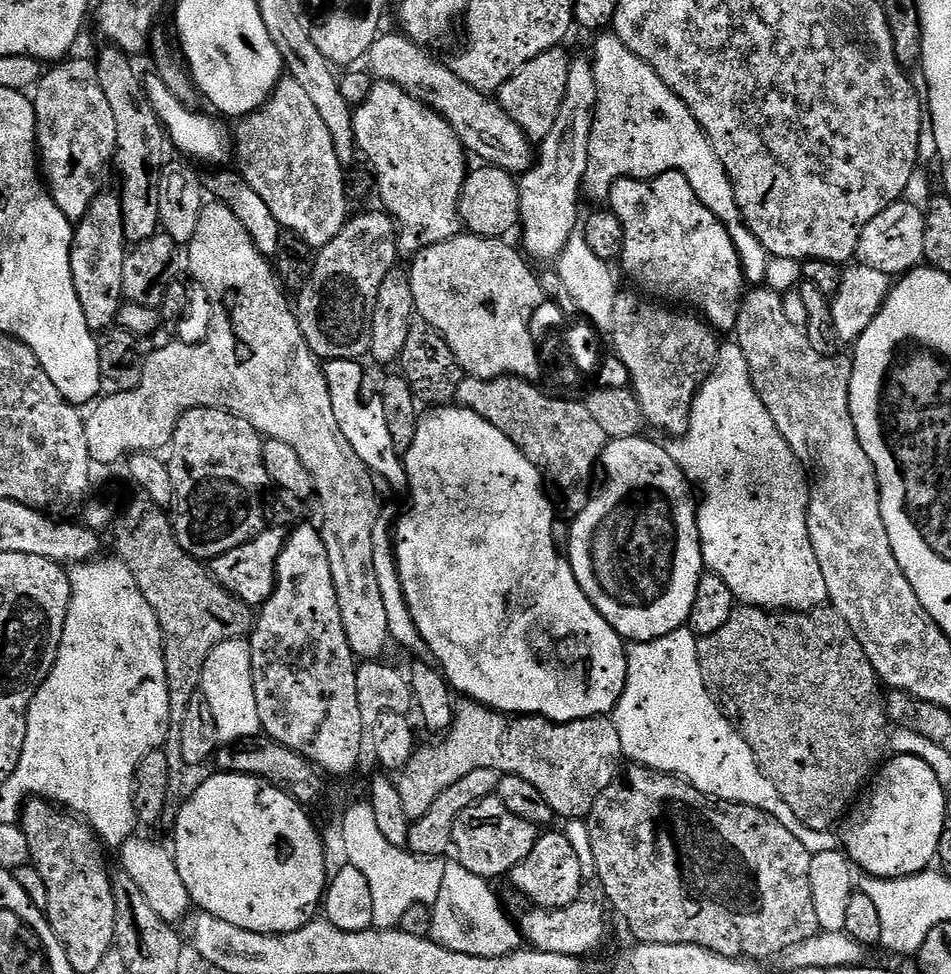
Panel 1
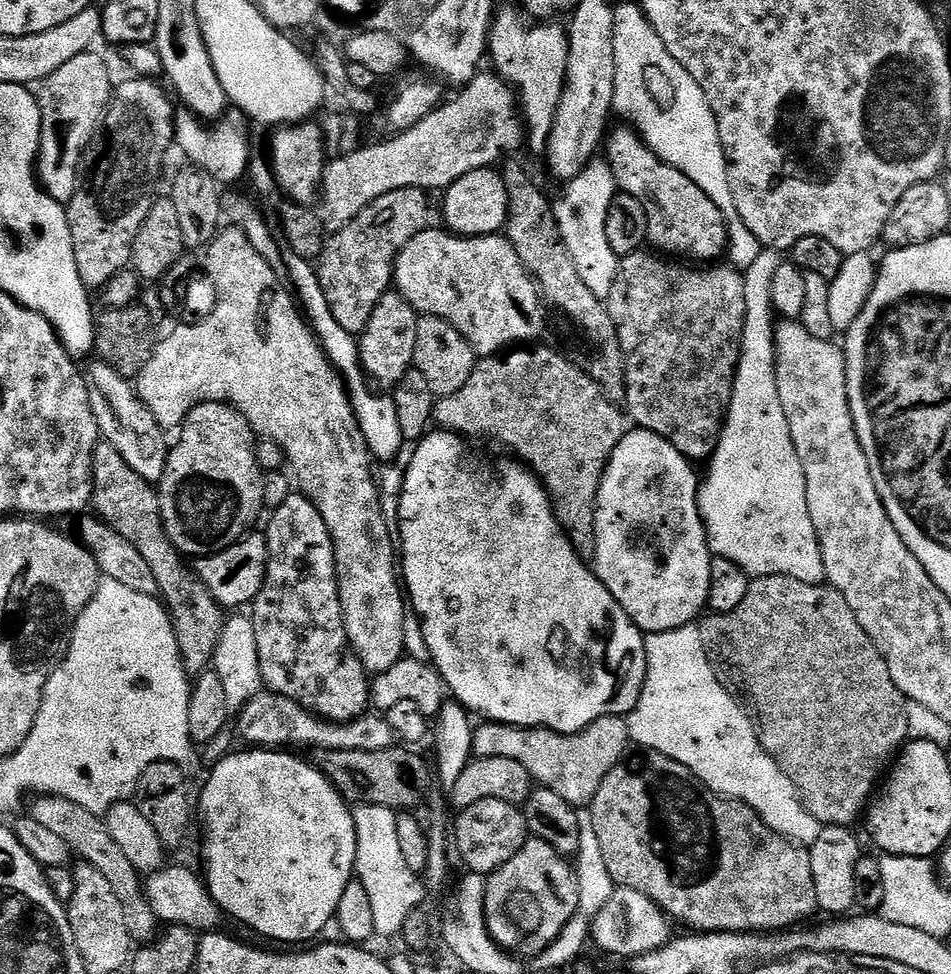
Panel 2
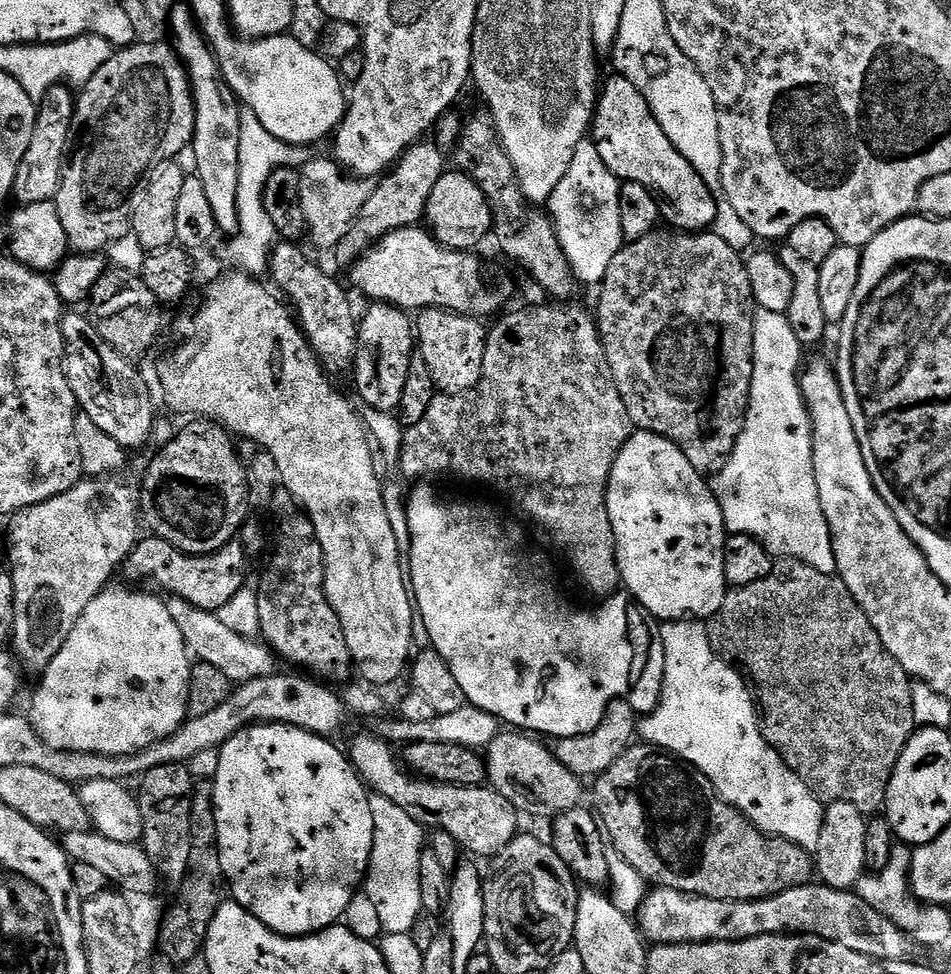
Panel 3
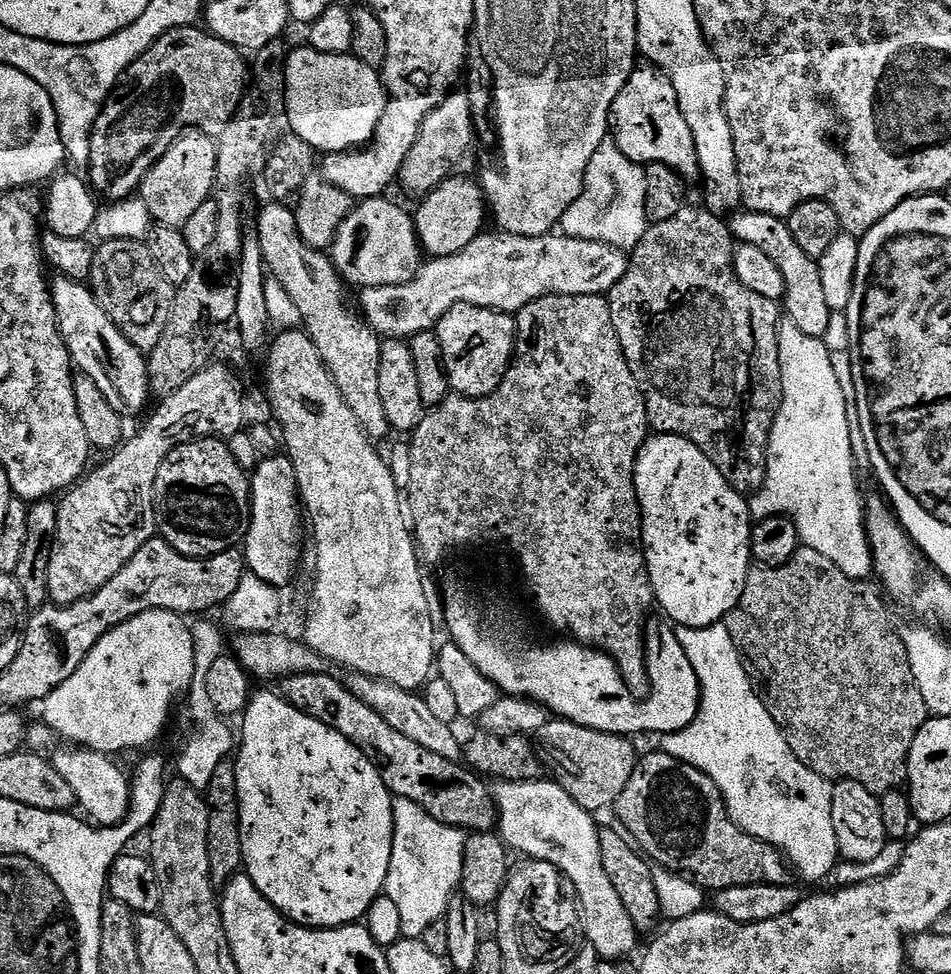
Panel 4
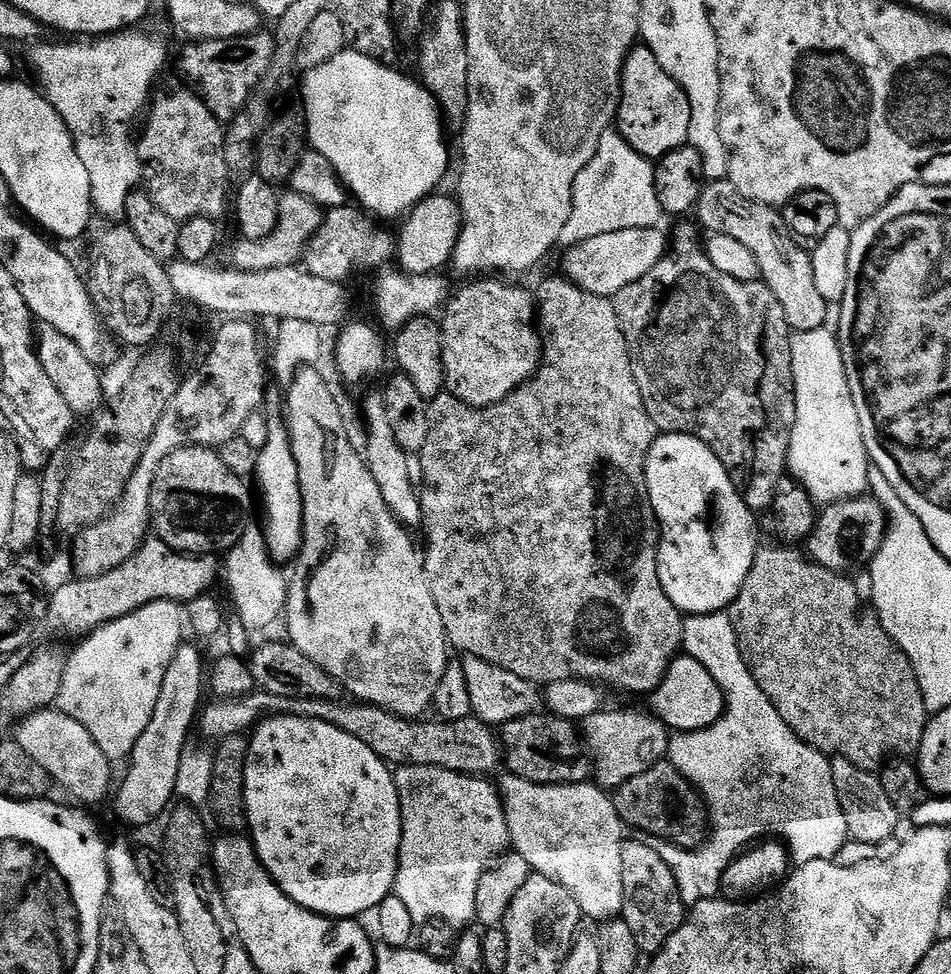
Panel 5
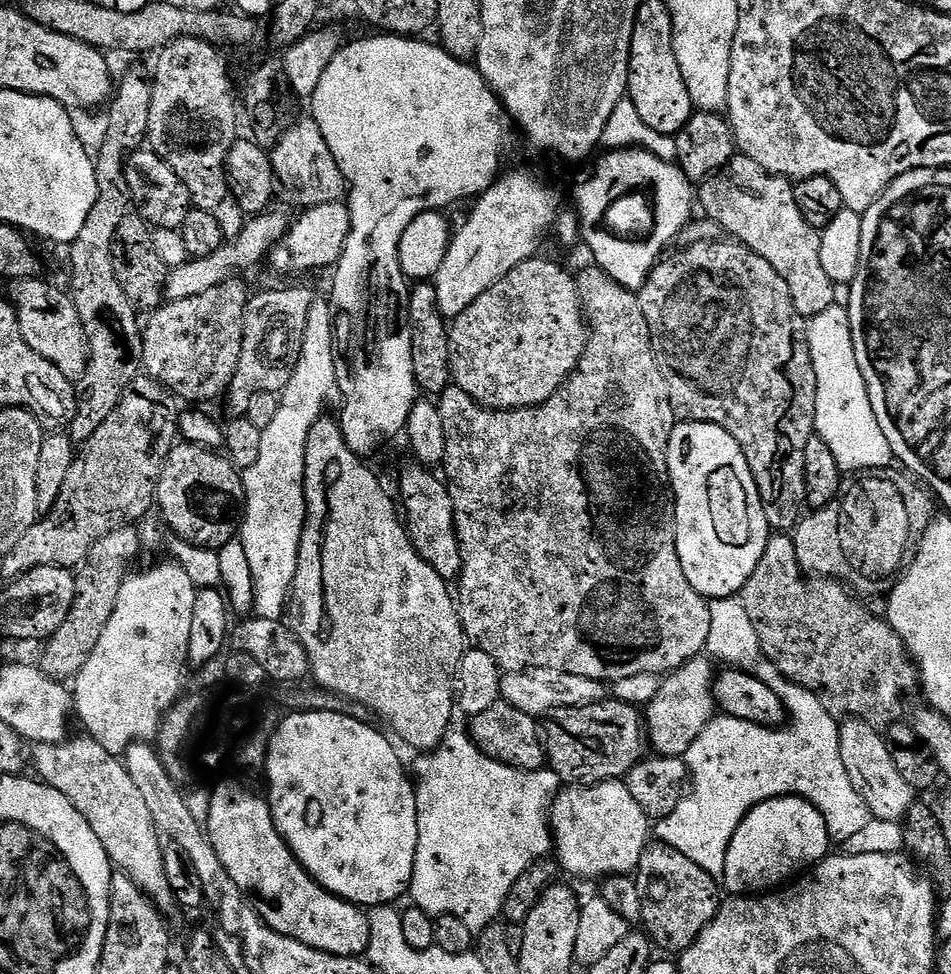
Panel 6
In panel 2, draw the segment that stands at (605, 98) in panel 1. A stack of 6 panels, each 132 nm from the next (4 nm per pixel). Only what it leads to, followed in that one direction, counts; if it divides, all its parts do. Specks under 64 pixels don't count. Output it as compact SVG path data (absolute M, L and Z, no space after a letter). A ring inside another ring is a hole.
M617 3L614 8L614 102L612 106L615 115L617 117L620 115L621 118L624 119L621 121L627 122L635 129L640 139L647 144L648 149L651 150L659 160L665 160L670 166L682 170L682 174L686 174L686 178L690 178L690 182L694 182L694 186L698 186L702 190L702 194L706 194L706 198L710 198L710 202L714 202L714 206L718 206L718 210L722 210L722 218L728 227L727 259L731 262L731 265L737 269L746 270L749 268L749 266L753 264L754 258L758 258L758 254L762 250L762 245L758 242L758 238L754 238L754 234L750 234L746 222L742 222L742 218L738 214L738 206L734 206L734 194L728 181L728 159L724 157L724 147L722 146L722 138L718 134L718 122L716 121L714 110L710 110L710 102L706 102L706 94L702 94L702 86L698 86L698 82L694 82L694 78L690 78L687 70L676 61L674 54L670 54L670 50L666 50L662 38L658 38L654 26L646 18L644 9L639 3L620 5Z

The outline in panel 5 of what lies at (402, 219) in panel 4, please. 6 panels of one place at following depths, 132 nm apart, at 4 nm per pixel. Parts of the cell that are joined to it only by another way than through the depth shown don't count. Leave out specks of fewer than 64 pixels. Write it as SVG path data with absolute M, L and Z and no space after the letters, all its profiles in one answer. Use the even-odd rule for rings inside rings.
M359 206L333 208L318 234L312 239L306 251L307 271L318 278L344 284L355 272L368 272L371 268L380 268L383 264L393 263L398 252L398 244L392 236L378 223L377 217L367 213Z

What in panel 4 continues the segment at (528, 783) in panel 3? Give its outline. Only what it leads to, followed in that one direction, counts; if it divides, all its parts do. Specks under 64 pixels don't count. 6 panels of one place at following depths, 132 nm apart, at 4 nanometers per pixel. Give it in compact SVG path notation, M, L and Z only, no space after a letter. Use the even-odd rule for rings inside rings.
M549 719L546 727L540 729L538 740L554 755L561 756L568 763L570 771L576 772L576 776L566 780L566 787L572 797L589 810L597 810L603 804L615 805L638 767L638 756L636 760L636 752L628 741L631 739L615 732L599 732L576 724L573 720Z

